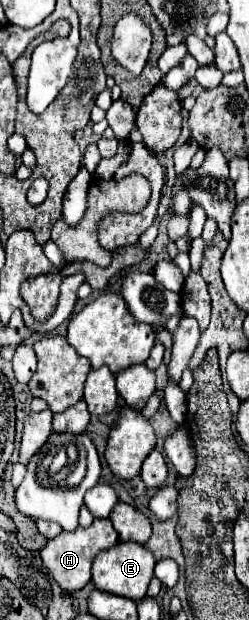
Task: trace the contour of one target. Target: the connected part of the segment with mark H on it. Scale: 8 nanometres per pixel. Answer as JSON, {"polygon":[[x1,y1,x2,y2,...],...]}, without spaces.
{"polygon":[[95,518,91,526,83,528,77,526,73,532,59,532,55,538,47,540,45,548,41,548,41,560,47,566,47,570,51,572,51,576,55,578,55,582,63,588,63,590,81,590,89,580,91,580,91,562,97,556,97,552,107,550,111,546,115,546,119,542,117,530,113,528,113,524,109,520,99,520]]}

